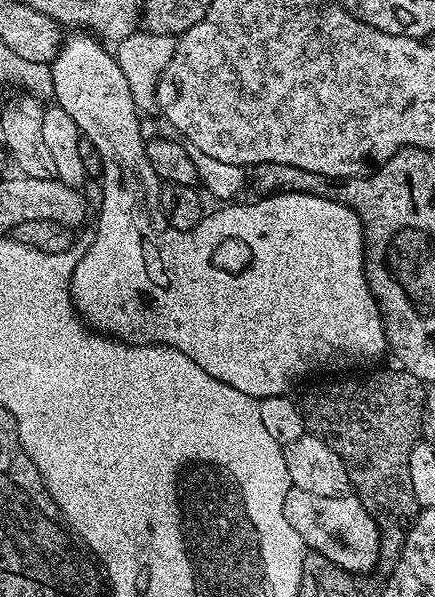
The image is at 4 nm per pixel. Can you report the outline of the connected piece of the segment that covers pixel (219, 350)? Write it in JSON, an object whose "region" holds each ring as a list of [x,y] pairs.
{"region":[[[75,33],[71,40],[64,42],[59,48],[59,56],[54,63],[50,64],[52,73],[52,83],[54,85],[53,99],[58,107],[65,109],[79,129],[79,134],[82,138],[93,141],[93,145],[97,149],[97,153],[101,153],[101,161],[103,162],[103,174],[101,182],[103,182],[103,200],[99,203],[99,232],[91,239],[91,244],[87,247],[87,252],[84,250],[80,254],[77,261],[77,269],[73,269],[71,274],[71,302],[74,303],[76,311],[79,312],[80,319],[91,328],[92,331],[97,331],[101,335],[106,335],[112,339],[118,339],[125,343],[158,343],[161,347],[172,347],[181,353],[185,353],[185,357],[189,357],[189,361],[193,361],[197,365],[201,365],[201,369],[205,369],[205,373],[209,373],[209,377],[217,377],[217,381],[225,381],[225,385],[233,385],[233,389],[241,389],[241,393],[245,393],[256,401],[264,399],[265,397],[273,397],[274,395],[286,395],[292,389],[291,383],[295,383],[298,379],[303,379],[306,375],[319,375],[322,371],[331,371],[336,367],[339,373],[351,373],[356,369],[366,368],[368,365],[375,365],[379,358],[384,354],[388,354],[389,348],[387,345],[387,334],[383,328],[383,316],[379,313],[379,306],[375,304],[375,298],[371,292],[371,287],[367,284],[367,277],[365,274],[365,244],[363,242],[363,223],[359,220],[359,215],[352,207],[341,205],[337,201],[329,201],[320,195],[302,195],[301,193],[285,193],[284,195],[269,195],[266,197],[256,198],[256,203],[243,203],[244,201],[235,201],[230,205],[223,205],[220,211],[204,214],[203,219],[199,222],[192,231],[178,231],[176,227],[171,227],[169,221],[165,217],[165,213],[159,207],[159,187],[156,186],[157,180],[153,172],[147,166],[147,145],[145,142],[145,134],[139,128],[139,118],[141,112],[135,106],[133,101],[133,93],[129,93],[129,81],[125,81],[125,73],[121,73],[121,65],[115,59],[114,54],[96,36],[90,33]]]}

